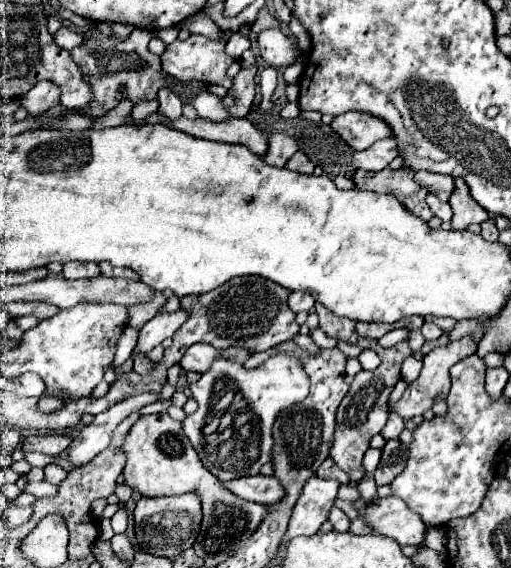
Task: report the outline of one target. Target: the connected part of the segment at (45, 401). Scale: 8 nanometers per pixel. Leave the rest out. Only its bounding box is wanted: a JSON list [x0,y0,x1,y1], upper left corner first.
[37,396,63,414]

